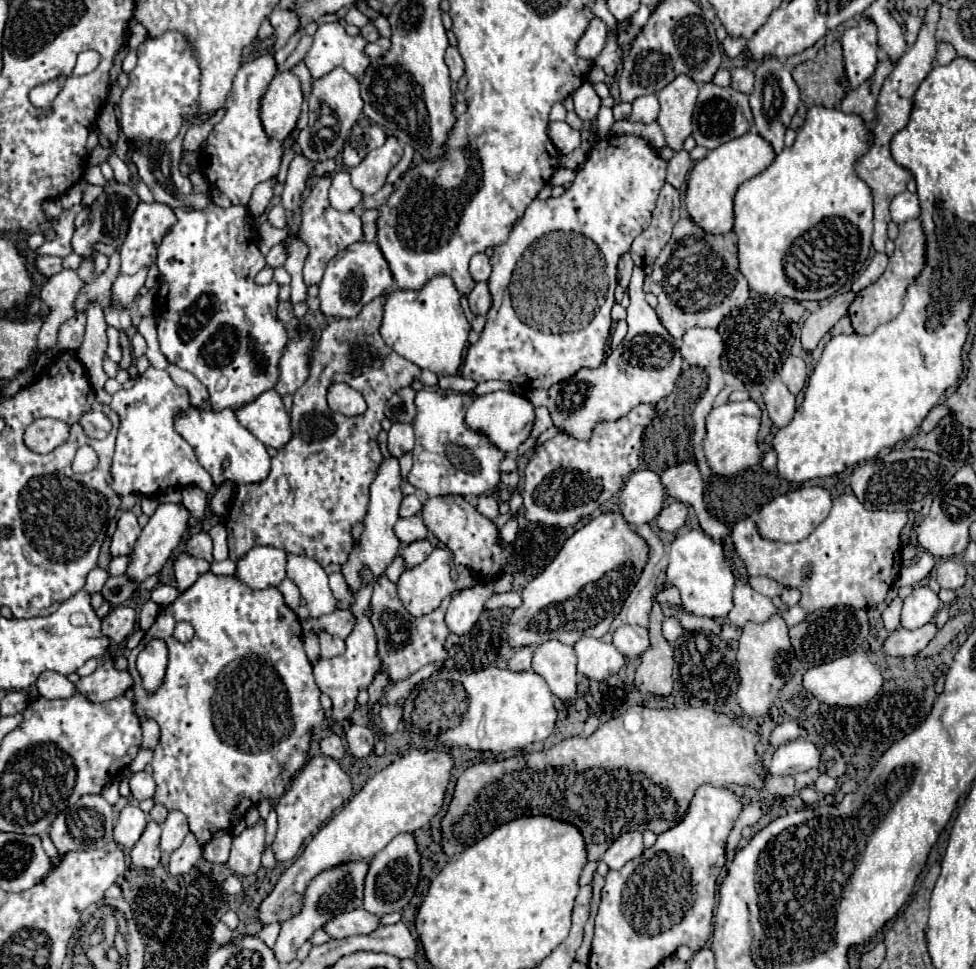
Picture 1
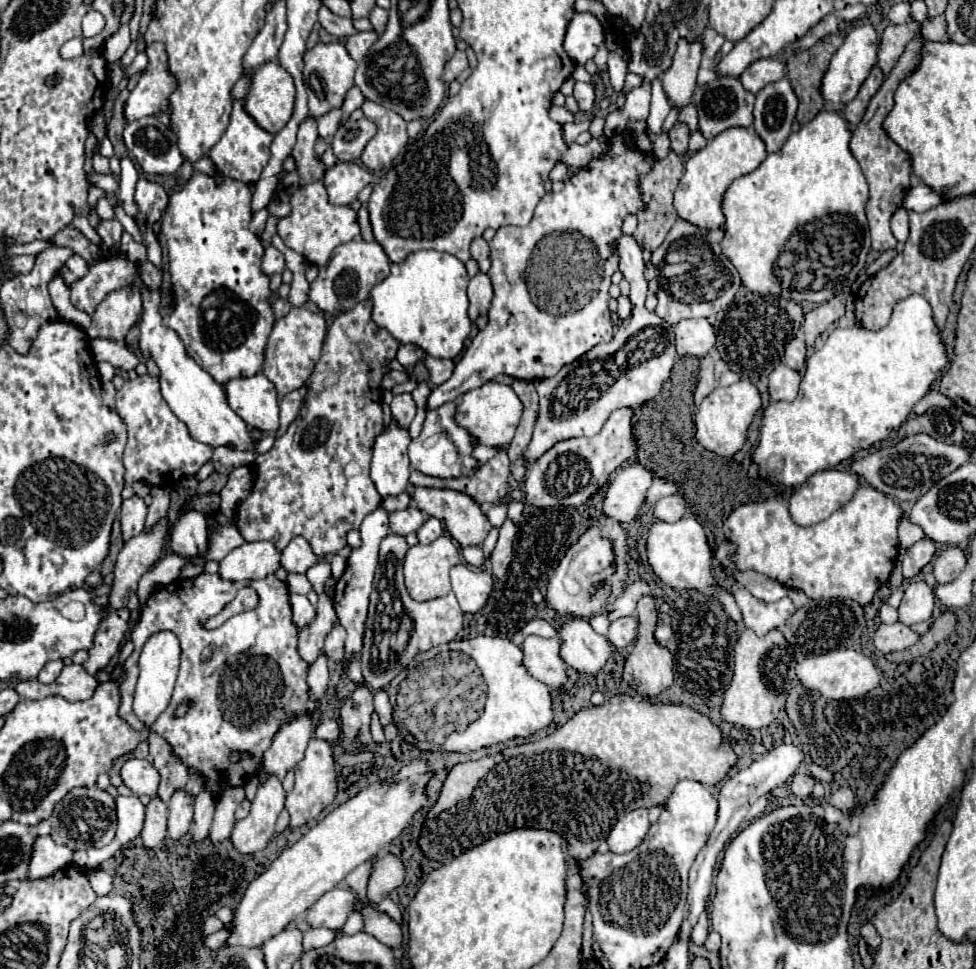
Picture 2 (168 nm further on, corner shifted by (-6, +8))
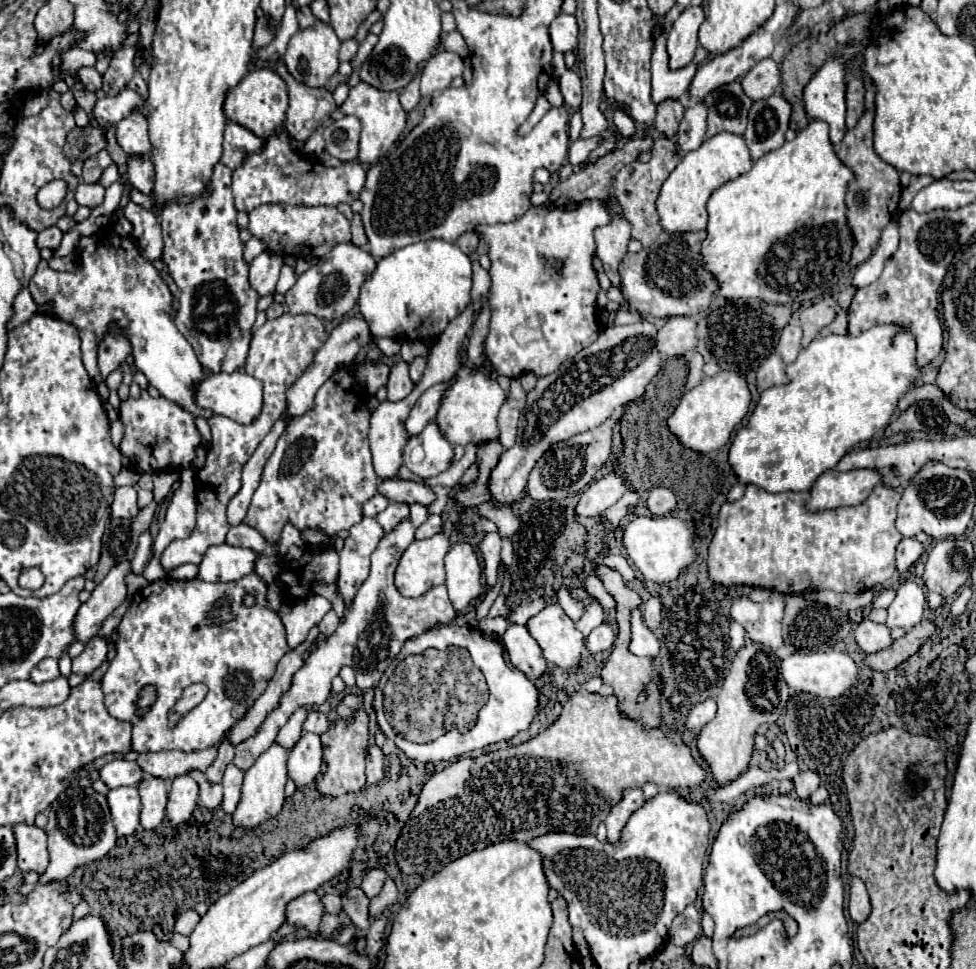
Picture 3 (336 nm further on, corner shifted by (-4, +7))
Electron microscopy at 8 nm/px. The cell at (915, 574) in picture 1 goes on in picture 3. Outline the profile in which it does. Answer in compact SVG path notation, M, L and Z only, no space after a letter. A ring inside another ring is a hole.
M902 538L898 548L896 548L896 564L898 564L898 572L906 572L914 566L914 562L920 558L920 554L924 552L922 544L916 538Z

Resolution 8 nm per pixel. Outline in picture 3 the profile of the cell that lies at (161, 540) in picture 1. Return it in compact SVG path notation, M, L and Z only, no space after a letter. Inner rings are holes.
M122 562L114 566L108 576L90 592L88 602L80 606L74 618L74 636L82 644L86 644L100 630L106 616L112 614L126 598L126 582L124 576L130 572L130 562Z

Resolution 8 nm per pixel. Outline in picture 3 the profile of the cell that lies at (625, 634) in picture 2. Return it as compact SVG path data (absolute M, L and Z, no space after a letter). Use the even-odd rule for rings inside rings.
M600 624L596 626L588 636L586 636L586 650L590 654L598 654L598 652L604 652L604 650L610 650L612 648L612 642L614 642L614 628L610 624Z

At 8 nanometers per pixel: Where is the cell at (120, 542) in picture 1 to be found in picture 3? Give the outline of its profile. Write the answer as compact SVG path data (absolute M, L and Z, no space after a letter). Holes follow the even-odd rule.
M118 486L114 490L114 500L110 504L112 518L134 518L138 514L136 504L136 488L134 486Z

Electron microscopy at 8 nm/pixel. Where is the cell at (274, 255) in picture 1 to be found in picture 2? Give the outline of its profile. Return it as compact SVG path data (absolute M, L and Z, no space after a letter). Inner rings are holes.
M274 245L266 247L264 259L262 259L262 271L268 273L268 275L284 271L284 253L278 251Z

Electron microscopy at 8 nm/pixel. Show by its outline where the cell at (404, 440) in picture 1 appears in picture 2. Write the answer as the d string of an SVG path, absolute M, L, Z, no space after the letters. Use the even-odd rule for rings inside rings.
M408 393L396 395L396 397L392 399L390 407L392 407L392 417L394 417L396 425L402 427L402 429L406 429L406 427L412 423L414 415L416 415L416 405L414 405L412 397L410 397Z

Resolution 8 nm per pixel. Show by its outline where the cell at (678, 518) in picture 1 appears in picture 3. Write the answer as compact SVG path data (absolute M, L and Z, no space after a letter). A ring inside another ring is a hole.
M652 488L648 492L648 510L656 516L670 514L676 508L676 496L668 488Z

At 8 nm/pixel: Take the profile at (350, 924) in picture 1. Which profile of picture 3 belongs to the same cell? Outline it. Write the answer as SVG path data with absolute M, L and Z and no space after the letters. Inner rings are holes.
M306 892L286 904L286 924L304 926L310 932L318 930L322 914L324 914L324 906L316 892Z

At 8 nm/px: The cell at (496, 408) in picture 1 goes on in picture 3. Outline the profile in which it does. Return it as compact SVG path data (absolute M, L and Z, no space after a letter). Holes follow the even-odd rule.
M462 366L456 376L454 382L446 388L446 392L442 394L440 406L438 406L438 414L436 414L436 424L442 432L442 436L454 446L466 446L468 442L488 442L498 438L498 410L504 404L506 394L504 390L498 386L496 380L492 380L490 376L486 376L484 372L476 370L476 368L468 368Z

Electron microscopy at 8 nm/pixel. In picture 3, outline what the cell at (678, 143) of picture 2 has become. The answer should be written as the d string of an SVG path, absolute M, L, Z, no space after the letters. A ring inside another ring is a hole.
M664 100L656 104L656 120L654 120L656 130L660 130L664 136L674 136L682 114L684 106L680 104L680 100Z

